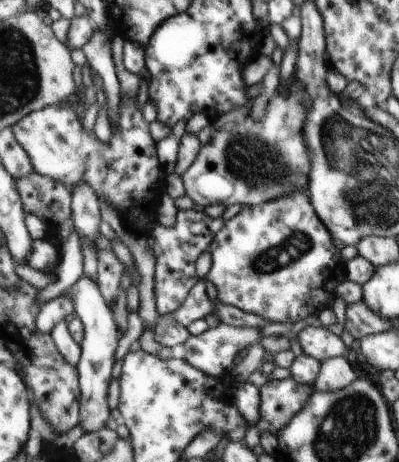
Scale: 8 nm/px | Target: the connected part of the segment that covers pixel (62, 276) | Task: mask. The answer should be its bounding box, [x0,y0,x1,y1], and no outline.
[36,227,83,305]

